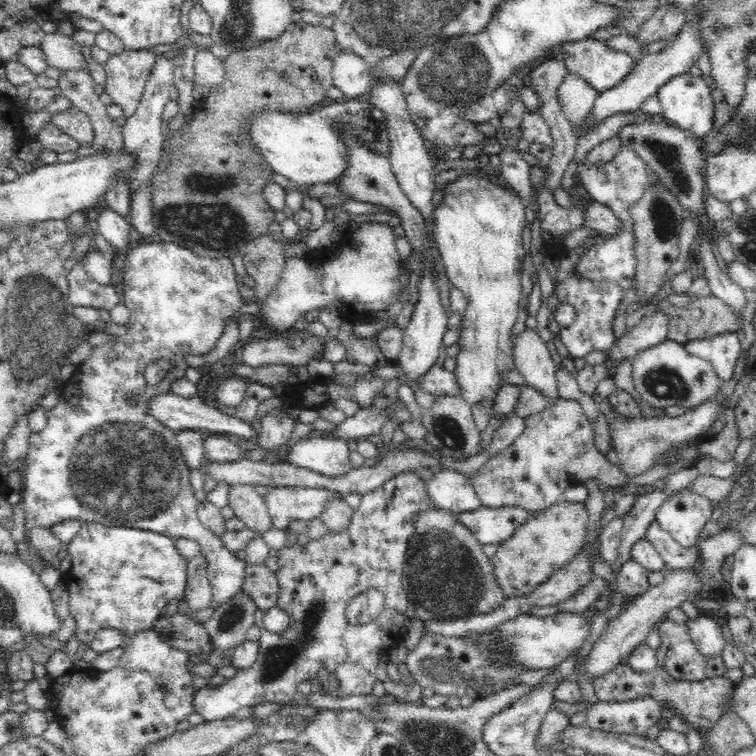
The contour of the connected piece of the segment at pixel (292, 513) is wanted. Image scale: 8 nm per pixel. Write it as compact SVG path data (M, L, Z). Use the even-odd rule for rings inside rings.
M271 487L264 501L272 516L272 526L284 530L291 520L319 518L330 500L344 500L344 496L344 493L324 487Z

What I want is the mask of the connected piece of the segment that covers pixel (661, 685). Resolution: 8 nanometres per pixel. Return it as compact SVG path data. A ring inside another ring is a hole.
M627 663L618 664L603 675L592 677L592 686L599 701L628 700L636 697L652 695L660 701L660 705L672 706L680 713L690 727L709 729L722 714L725 706L732 705L733 682L725 676L716 676L696 682L676 680L658 665L650 672L634 672Z

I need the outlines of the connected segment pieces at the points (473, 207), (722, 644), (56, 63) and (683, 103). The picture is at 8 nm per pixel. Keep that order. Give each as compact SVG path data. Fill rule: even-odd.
M478 167L474 170L477 172L476 176L460 176L456 178L456 180L452 180L452 183L446 184L442 189L446 192L447 197L438 208L434 208L434 237L436 237L436 247L439 251L441 262L443 263L445 276L452 286L458 288L463 293L466 301L465 309L462 313L462 321L458 326L458 333L460 333L460 335L458 336L458 340L456 340L458 354L456 354L456 368L453 374L454 379L456 379L456 385L458 385L458 389L460 389L461 398L471 407L482 405L486 402L490 402L494 405L498 392L504 385L505 373L515 369L515 336L513 336L513 330L520 312L520 302L522 302L522 261L526 254L526 250L522 247L522 228L525 219L524 209L520 199L515 194L512 195L513 192L510 188L502 189L491 183L484 173L480 173Z
M700 616L686 622L697 651L706 658L725 655L729 644L722 636L721 626L712 617Z
M52 33L44 36L42 44L48 66L62 70L90 70L82 47L72 38Z
M690 72L674 76L659 88L657 96L662 106L662 116L676 127L698 138L709 136L715 130L714 97L712 89L706 85L704 77Z

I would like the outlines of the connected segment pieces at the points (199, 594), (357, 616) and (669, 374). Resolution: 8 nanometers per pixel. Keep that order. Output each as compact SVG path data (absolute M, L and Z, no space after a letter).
M199 553L187 560L186 586L183 593L190 612L198 613L204 608L211 607L213 602L213 593L206 576L205 564L204 557Z
M368 587L350 600L346 618L352 625L368 623L376 620L380 613L384 613L385 607L386 596L383 592L374 587Z
M672 340L640 352L631 362L636 391L656 409L678 406L685 412L692 411L720 395L722 381L716 370L706 360L690 356L682 344Z

